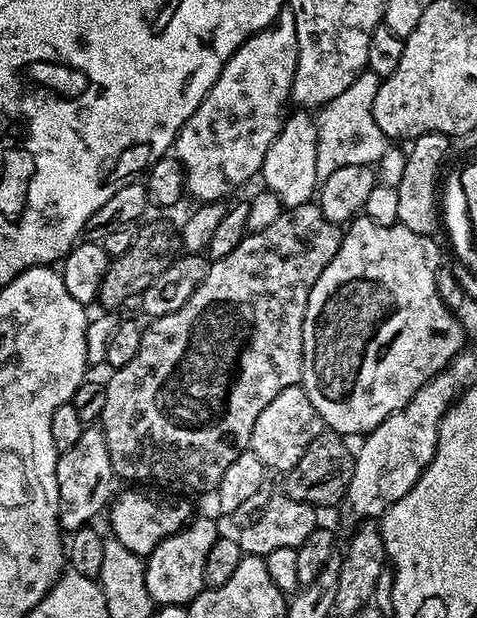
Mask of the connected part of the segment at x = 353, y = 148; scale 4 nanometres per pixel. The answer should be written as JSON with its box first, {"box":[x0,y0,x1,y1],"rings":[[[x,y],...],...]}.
{"box":[315,70,391,181],"rings":[[[368,70],[360,72],[355,82],[351,82],[351,86],[347,86],[347,90],[339,94],[339,98],[331,98],[331,102],[324,104],[316,113],[315,174],[318,181],[331,178],[331,174],[335,174],[335,170],[341,169],[342,166],[363,166],[364,164],[375,166],[379,158],[383,158],[385,151],[391,147],[383,130],[379,130],[379,122],[375,122],[373,113],[375,94],[379,94],[381,82],[382,77],[375,75],[374,72]]]}

